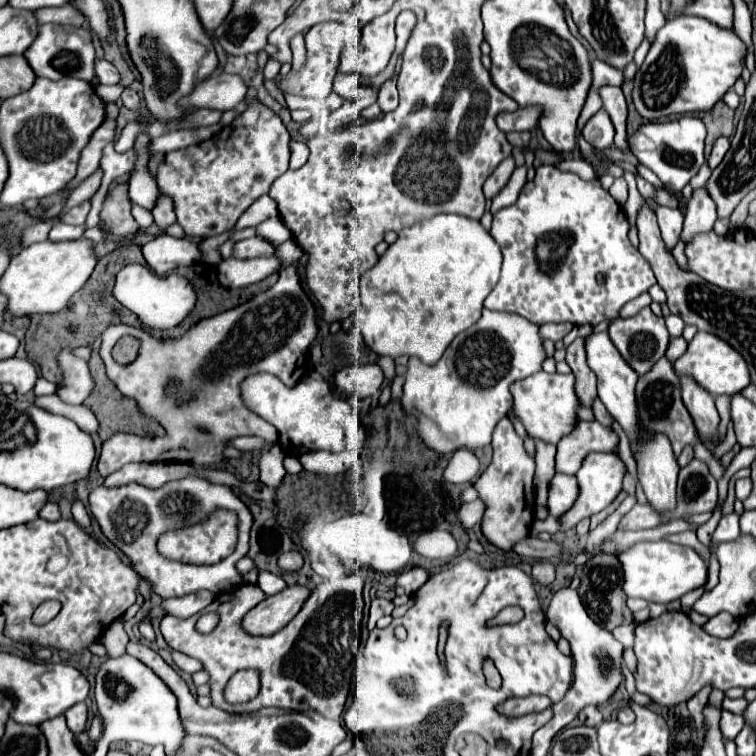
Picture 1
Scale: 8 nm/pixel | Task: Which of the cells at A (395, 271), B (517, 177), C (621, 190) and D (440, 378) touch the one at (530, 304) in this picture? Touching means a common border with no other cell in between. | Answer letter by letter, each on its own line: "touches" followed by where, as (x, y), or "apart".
A: touches (500, 268)
B: touches (511, 203)
C: touches (613, 197)
D: touches (512, 313)

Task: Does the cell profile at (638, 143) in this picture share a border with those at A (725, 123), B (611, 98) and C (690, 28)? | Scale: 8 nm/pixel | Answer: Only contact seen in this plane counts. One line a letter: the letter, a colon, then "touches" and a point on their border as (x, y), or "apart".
A: touches (705, 135)
B: touches (628, 143)
C: touches (669, 117)

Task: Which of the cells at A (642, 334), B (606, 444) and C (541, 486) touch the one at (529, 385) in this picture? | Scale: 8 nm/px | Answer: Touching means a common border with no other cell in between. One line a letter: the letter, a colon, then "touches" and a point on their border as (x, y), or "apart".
A: apart
B: touches (568, 433)
C: touches (545, 441)

